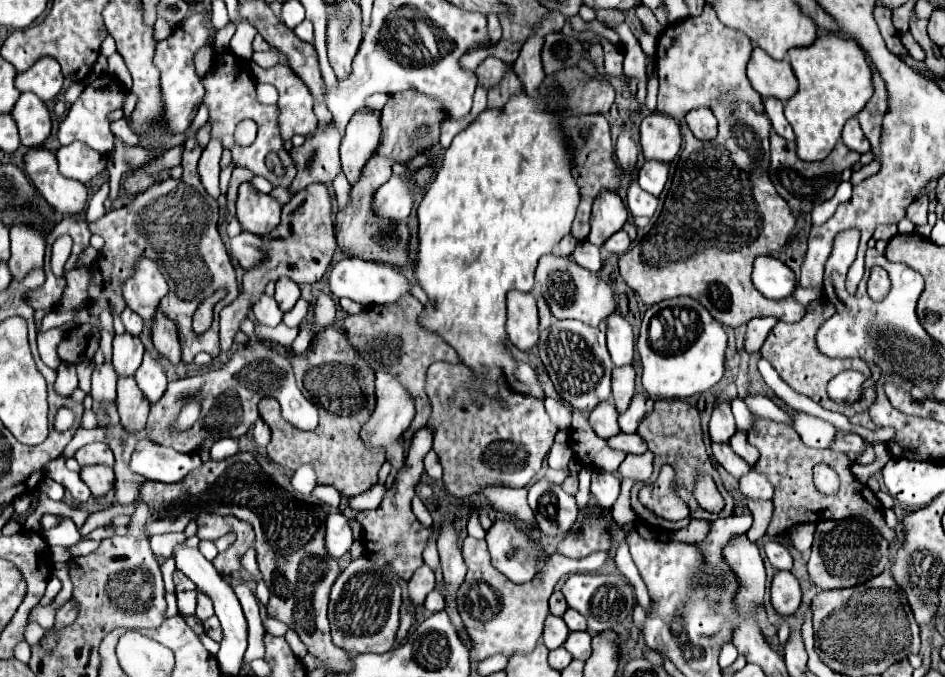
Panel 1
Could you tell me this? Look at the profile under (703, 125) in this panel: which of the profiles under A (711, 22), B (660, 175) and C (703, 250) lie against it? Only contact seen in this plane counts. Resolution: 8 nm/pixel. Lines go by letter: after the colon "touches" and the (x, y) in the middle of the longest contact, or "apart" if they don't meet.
A: touches (697, 107)
B: apart
C: touches (717, 127)

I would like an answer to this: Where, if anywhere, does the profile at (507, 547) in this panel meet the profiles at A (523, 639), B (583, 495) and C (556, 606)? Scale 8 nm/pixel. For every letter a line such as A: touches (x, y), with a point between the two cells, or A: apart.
A: touches (501, 572)
B: apart
C: apart

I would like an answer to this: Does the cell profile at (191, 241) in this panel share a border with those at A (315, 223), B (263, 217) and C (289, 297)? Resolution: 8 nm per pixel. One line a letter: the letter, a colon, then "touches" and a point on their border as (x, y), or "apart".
A: touches (218, 317)
B: apart
C: apart

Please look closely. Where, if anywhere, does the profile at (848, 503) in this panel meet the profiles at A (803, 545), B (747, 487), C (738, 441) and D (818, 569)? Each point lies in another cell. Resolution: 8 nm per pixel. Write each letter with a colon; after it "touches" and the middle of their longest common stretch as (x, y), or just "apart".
A: touches (799, 523)
B: touches (766, 478)
C: touches (755, 447)
D: touches (878, 529)

